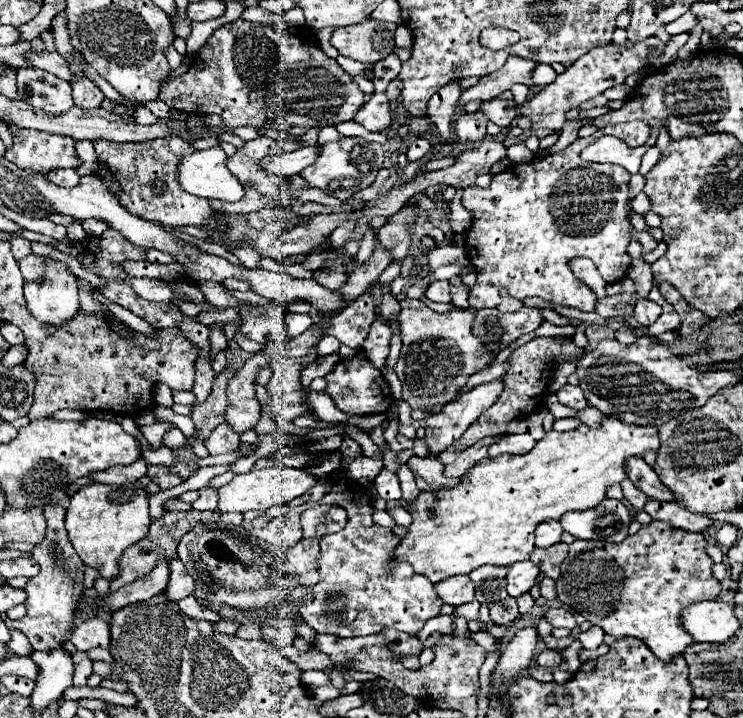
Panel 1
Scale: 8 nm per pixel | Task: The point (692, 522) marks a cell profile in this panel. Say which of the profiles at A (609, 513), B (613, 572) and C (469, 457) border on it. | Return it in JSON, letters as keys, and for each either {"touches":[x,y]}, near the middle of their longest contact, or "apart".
{"A":"apart","B":{"touches":[676,526]},"C":"apart"}

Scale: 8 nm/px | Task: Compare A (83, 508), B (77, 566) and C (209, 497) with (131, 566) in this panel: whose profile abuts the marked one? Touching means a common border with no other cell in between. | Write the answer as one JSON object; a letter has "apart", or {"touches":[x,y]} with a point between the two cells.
{"A":{"touches":[127,548]},"B":"apart","C":{"touches":[204,511]}}

